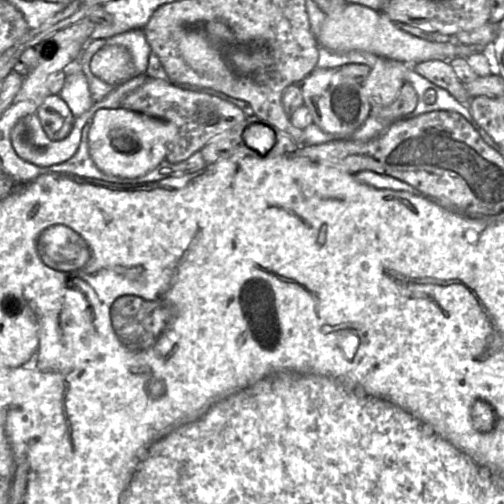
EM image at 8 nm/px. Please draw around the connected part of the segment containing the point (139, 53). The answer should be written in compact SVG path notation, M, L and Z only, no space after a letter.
M132 29L105 39L105 45L119 45L130 54L136 76L146 75L151 48L143 29Z

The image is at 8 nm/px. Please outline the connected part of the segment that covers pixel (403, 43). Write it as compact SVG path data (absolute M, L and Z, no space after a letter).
M345 3L345 5L325 14L318 43L334 52L361 50L406 64L417 64L430 60L445 61L452 57L469 57L485 47L464 45L455 40L432 42L412 36L398 29L395 23L382 11L354 3Z

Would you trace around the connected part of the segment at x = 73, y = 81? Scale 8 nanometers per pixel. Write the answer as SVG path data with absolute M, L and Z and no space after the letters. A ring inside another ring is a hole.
M83 72L67 74L59 96L71 109L74 117L88 111L94 103L87 76Z

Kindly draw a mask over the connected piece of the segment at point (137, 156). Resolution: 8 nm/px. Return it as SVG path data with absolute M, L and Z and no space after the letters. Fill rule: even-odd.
M101 108L95 112L88 132L89 154L105 174L133 179L143 176L165 160L177 140L176 126L124 108Z

